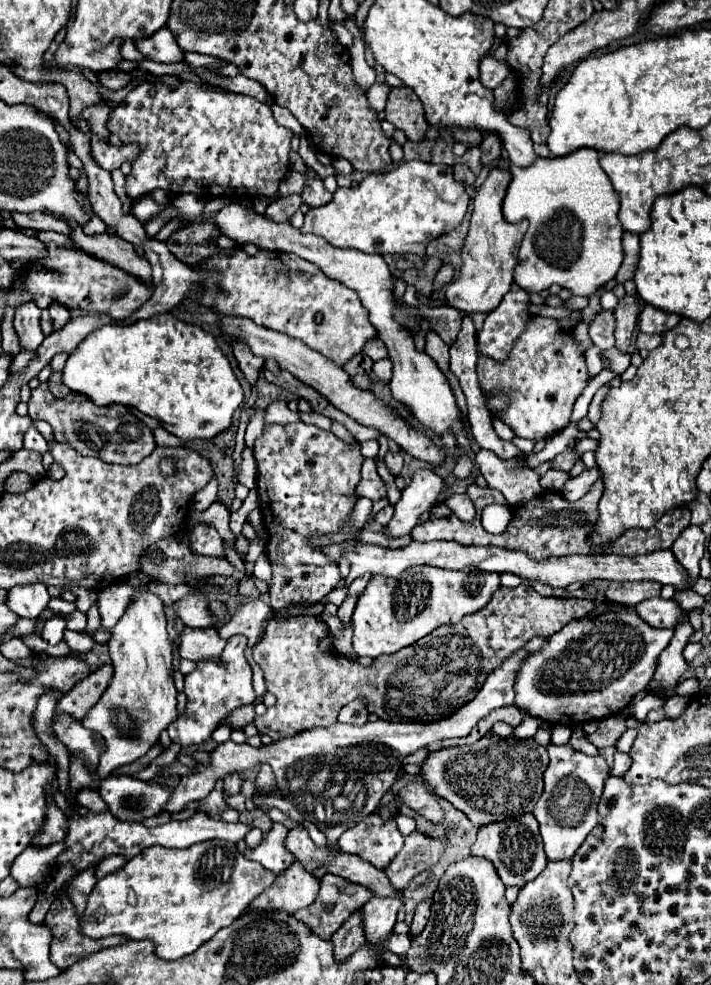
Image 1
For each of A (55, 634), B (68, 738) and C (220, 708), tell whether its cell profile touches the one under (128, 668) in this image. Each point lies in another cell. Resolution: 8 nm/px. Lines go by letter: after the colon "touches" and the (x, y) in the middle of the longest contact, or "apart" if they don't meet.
A: apart
B: touches (100, 736)
C: touches (172, 722)

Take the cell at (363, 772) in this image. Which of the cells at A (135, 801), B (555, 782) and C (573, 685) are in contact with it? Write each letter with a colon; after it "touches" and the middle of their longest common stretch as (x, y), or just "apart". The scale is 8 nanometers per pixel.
A: touches (167, 800)
B: apart
C: touches (520, 669)

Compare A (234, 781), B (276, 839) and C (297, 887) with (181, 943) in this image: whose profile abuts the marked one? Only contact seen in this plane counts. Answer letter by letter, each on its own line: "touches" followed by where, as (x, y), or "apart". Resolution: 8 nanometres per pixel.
A: apart
B: touches (259, 863)
C: touches (261, 892)

